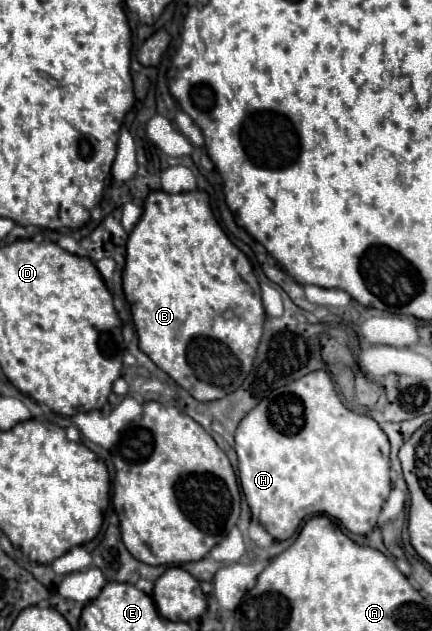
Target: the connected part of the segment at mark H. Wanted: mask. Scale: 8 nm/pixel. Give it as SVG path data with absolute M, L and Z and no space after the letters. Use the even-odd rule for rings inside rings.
M312 371L264 397L238 425L236 445L238 477L242 493L256 519L276 541L290 539L300 521L312 515L338 519L348 531L366 535L376 527L382 503L390 495L390 443L384 431L368 415L346 409L326 371Z

